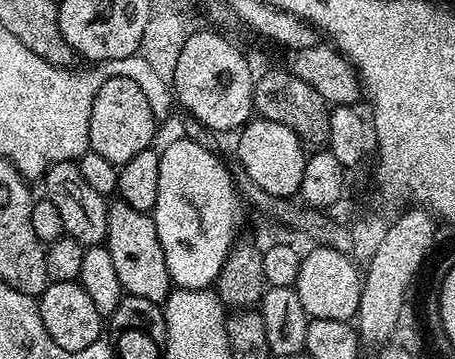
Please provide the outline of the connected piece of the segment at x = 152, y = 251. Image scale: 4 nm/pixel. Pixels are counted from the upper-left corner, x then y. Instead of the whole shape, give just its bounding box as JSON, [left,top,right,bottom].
[104,199,172,305]

